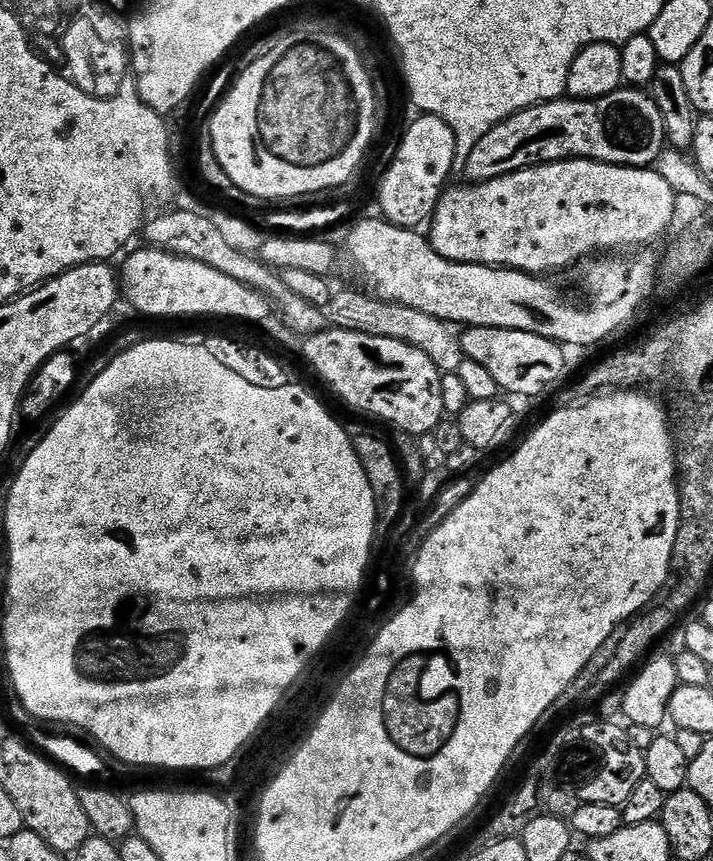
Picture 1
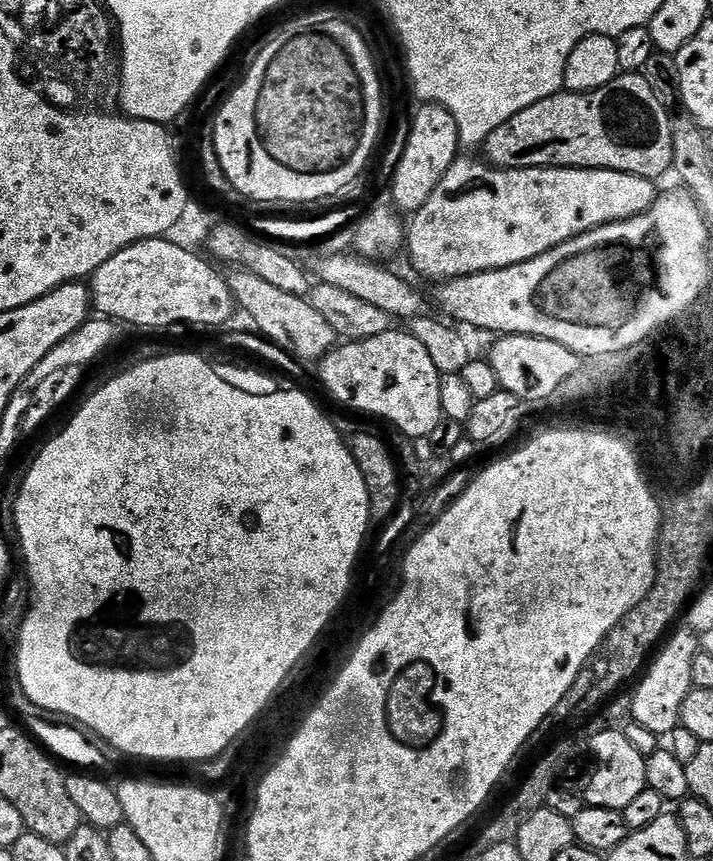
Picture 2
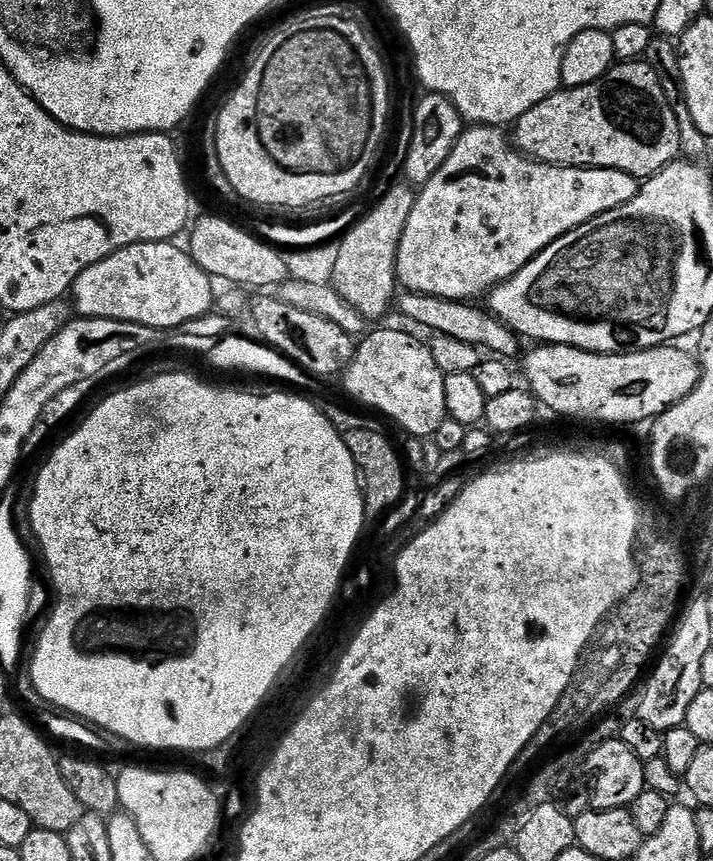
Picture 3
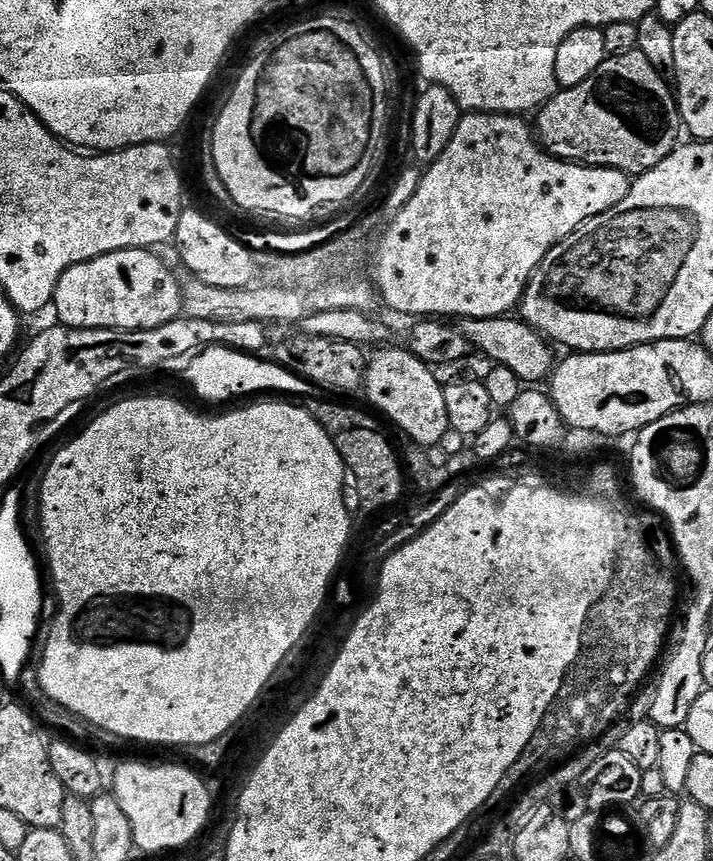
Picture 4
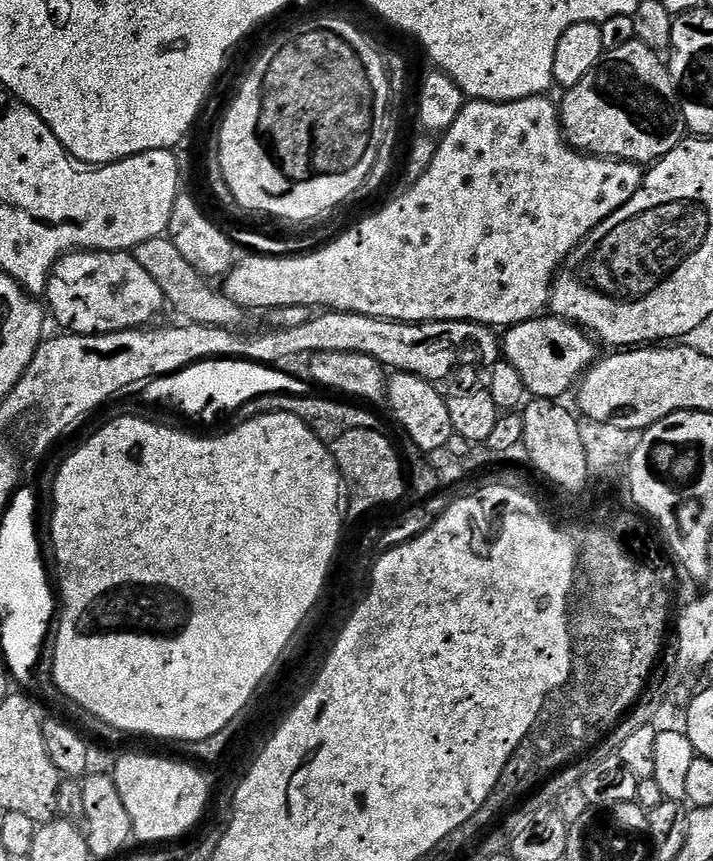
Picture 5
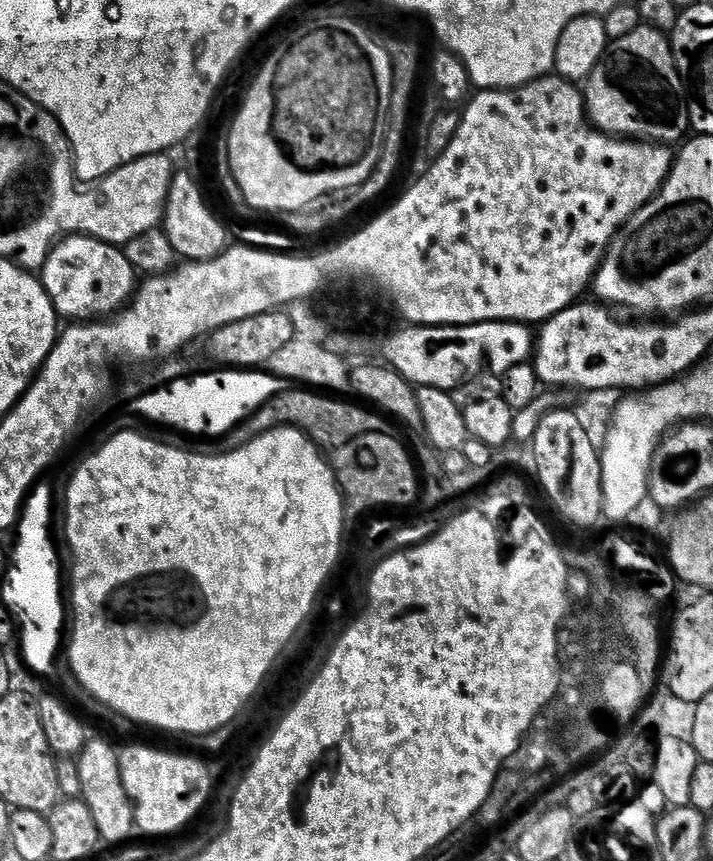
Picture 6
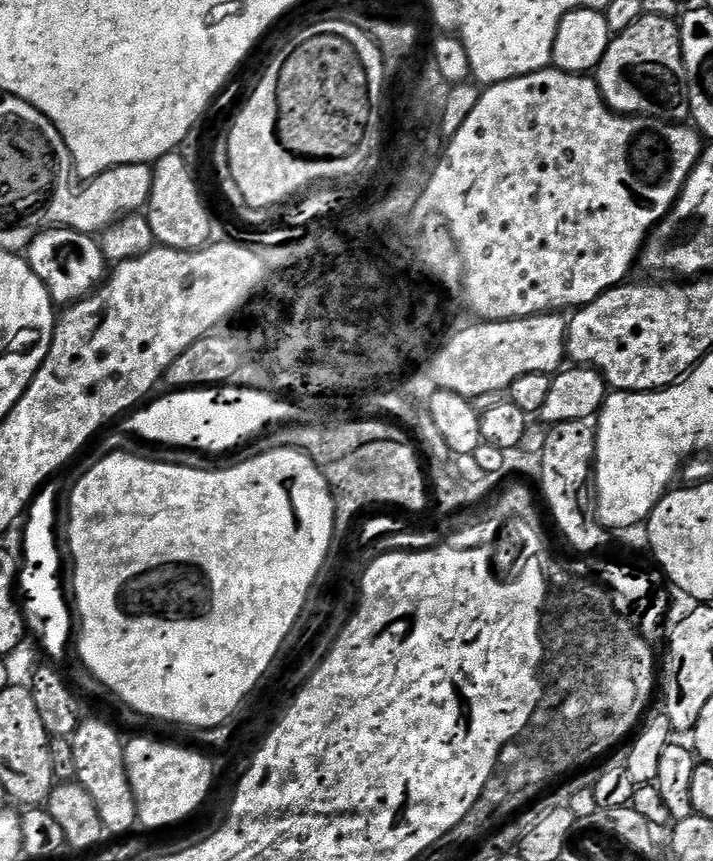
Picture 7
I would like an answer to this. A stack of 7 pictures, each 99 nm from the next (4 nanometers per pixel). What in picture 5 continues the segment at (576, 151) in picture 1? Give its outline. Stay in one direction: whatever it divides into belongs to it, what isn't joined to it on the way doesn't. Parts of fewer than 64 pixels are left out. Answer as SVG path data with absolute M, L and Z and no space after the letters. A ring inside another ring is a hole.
M638 39L626 42L626 46L613 52L605 52L598 66L594 66L594 70L590 70L582 82L567 89L563 95L564 101L559 101L558 111L564 138L576 151L589 156L629 160L631 164L651 166L686 139L688 123L682 114L680 91L676 88L665 57Z

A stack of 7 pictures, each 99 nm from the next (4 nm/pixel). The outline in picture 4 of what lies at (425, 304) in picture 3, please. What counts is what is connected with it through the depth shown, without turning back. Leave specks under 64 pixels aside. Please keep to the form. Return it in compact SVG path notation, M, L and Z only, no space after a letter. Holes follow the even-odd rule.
M495 316L481 320L461 319L458 331L469 345L473 344L471 347L475 351L487 356L492 364L501 364L514 370L514 374L518 374L518 378L522 382L547 381L554 367L552 352L548 349L550 347L549 341L535 328L525 324L523 319L512 319L508 316Z

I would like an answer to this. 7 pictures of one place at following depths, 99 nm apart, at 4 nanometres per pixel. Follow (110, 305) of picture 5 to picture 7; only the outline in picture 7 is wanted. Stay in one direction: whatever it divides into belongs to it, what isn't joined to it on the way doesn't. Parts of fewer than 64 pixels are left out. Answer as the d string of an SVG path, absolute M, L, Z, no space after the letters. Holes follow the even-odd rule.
M47 228L38 233L26 249L26 259L56 306L67 306L91 296L106 276L106 261L99 239L73 228Z

